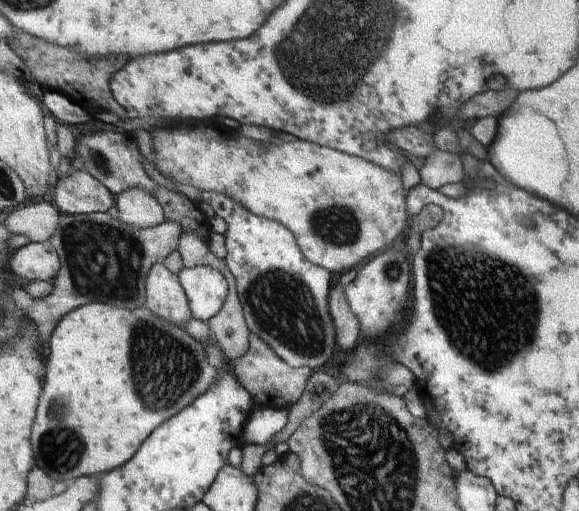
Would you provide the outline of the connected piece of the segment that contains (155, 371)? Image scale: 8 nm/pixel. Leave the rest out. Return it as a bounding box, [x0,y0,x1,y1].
[32,303,220,483]

